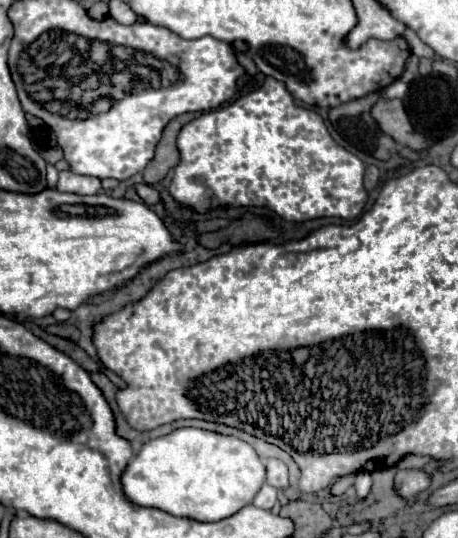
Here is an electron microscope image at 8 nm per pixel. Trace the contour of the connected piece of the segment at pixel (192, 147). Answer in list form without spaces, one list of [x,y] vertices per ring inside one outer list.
[[[267,78],[259,90],[235,100],[227,108],[211,110],[185,124],[177,136],[177,150],[181,158],[175,166],[169,194],[175,202],[191,206],[199,214],[219,208],[207,204],[225,204],[227,208],[267,206],[287,222],[305,222],[313,218],[351,220],[357,218],[367,204],[363,162],[341,148],[327,132],[323,118],[315,110],[299,106],[285,90],[285,84],[275,78]]]

